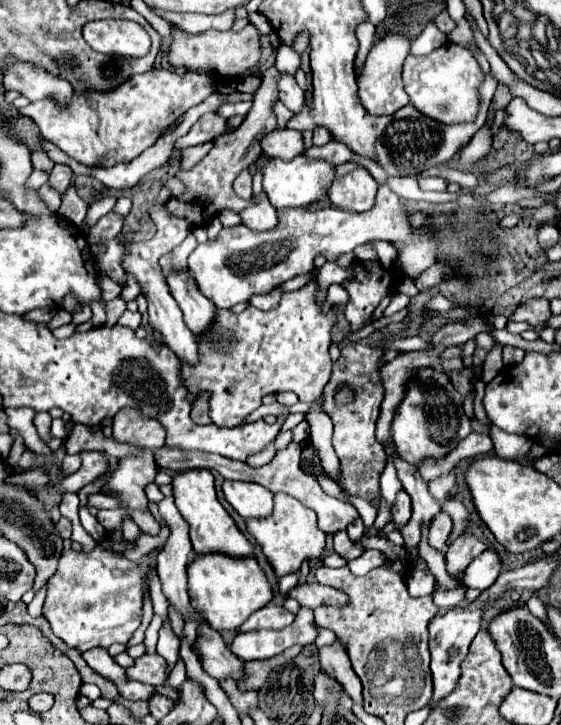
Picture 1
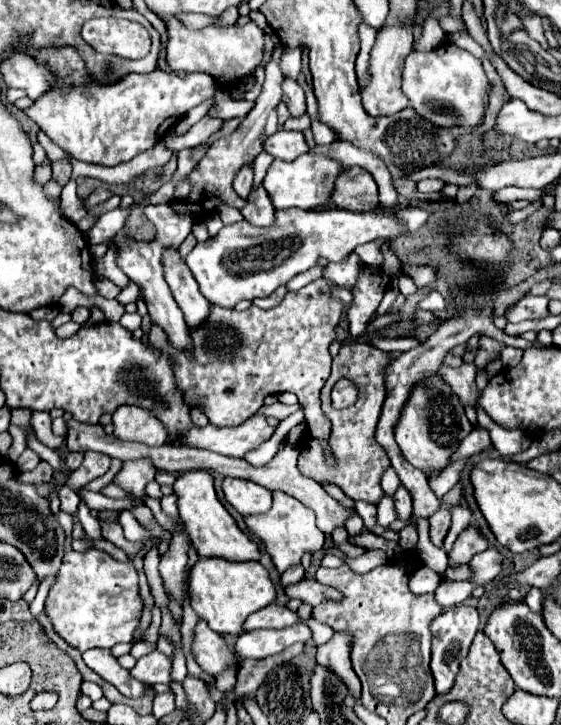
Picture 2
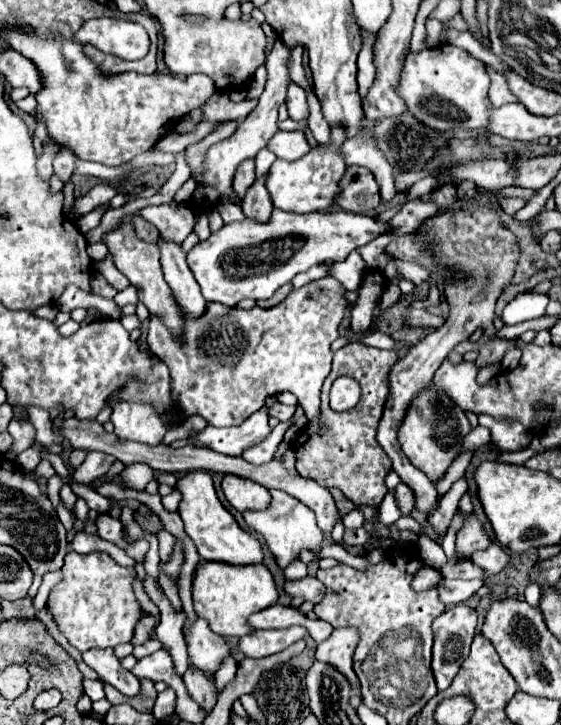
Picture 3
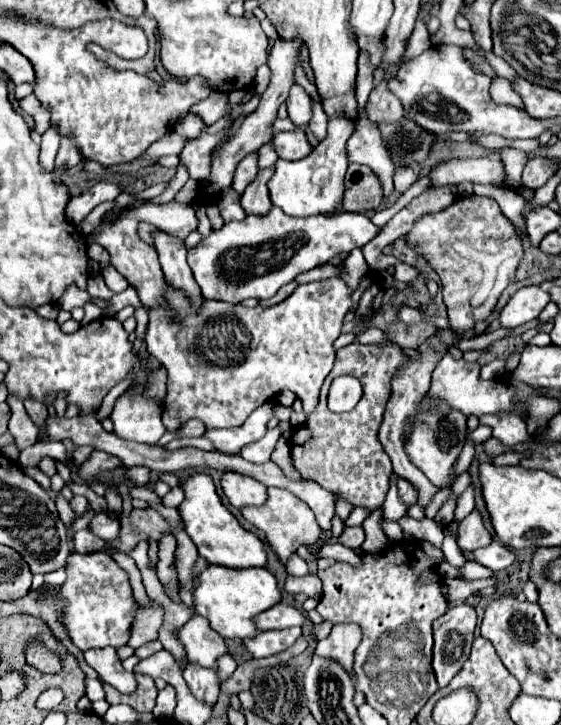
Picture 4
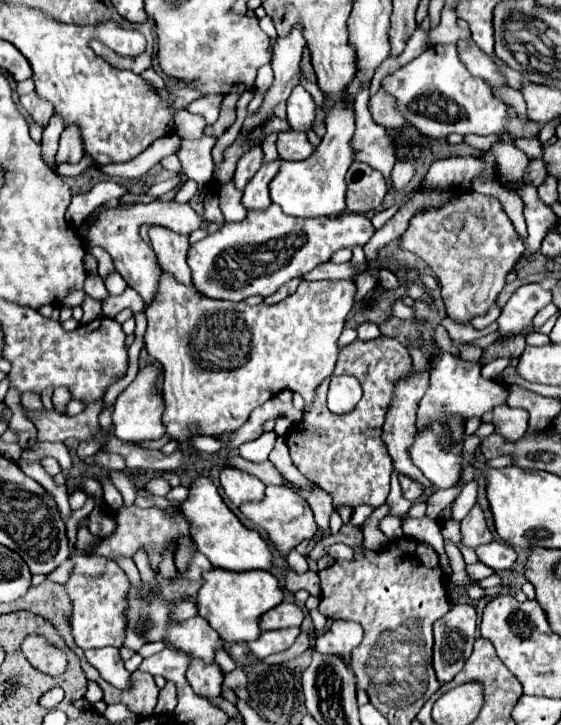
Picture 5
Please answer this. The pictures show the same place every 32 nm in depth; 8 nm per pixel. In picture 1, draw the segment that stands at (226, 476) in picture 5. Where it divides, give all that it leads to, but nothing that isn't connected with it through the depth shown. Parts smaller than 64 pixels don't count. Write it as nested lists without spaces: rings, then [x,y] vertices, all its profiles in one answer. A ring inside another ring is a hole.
[[[224,480],[224,496],[242,518],[260,518],[272,512],[272,492],[254,482]]]

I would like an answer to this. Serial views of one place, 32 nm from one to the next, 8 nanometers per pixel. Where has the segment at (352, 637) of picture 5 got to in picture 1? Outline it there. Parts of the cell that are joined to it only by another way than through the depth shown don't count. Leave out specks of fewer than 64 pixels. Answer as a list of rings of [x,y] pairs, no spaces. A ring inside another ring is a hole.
[[[336,638],[330,646],[318,648],[318,660],[320,660],[320,666],[324,668],[324,672],[328,672],[328,676],[340,680],[340,684],[344,684],[346,694],[356,704],[362,704],[362,684],[350,666],[344,642],[340,638]]]

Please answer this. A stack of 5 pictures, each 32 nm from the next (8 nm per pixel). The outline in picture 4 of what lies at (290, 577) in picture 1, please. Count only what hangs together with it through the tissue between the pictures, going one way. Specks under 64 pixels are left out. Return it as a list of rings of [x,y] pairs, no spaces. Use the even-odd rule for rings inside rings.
[[[297,553],[293,554],[287,564],[286,570],[289,575],[304,576],[309,573],[308,565]]]

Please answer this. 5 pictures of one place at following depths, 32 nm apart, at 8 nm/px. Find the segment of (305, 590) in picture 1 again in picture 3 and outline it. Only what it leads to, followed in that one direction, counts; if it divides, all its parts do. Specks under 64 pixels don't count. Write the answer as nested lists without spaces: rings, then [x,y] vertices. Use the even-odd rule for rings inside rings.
[[[306,576],[306,578],[300,578],[300,580],[288,580],[284,584],[284,590],[290,596],[304,596],[306,600],[310,600],[314,604],[318,604],[320,598],[324,596],[324,586],[314,576]]]

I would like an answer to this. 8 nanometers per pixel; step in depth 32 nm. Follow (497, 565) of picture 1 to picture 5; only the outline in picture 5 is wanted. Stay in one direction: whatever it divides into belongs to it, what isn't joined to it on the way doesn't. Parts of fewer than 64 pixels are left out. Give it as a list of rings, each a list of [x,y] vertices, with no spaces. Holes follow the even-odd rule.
[[[492,540],[488,544],[482,544],[476,548],[476,554],[482,564],[490,566],[494,572],[508,570],[516,562],[516,552],[510,544],[502,540]]]

